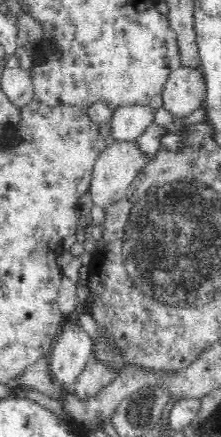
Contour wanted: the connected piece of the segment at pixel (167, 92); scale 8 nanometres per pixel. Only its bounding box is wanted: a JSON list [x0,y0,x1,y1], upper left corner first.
[161,66,205,117]

